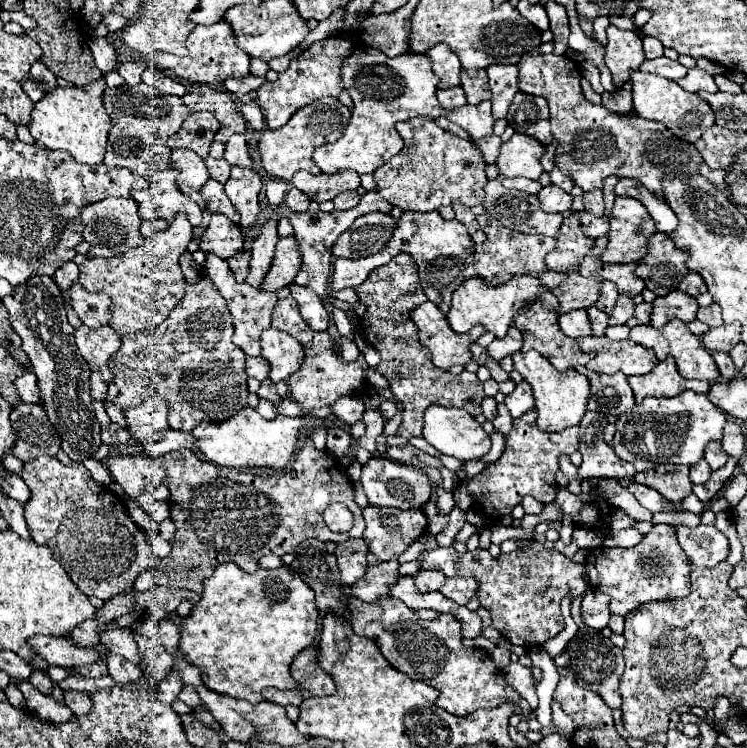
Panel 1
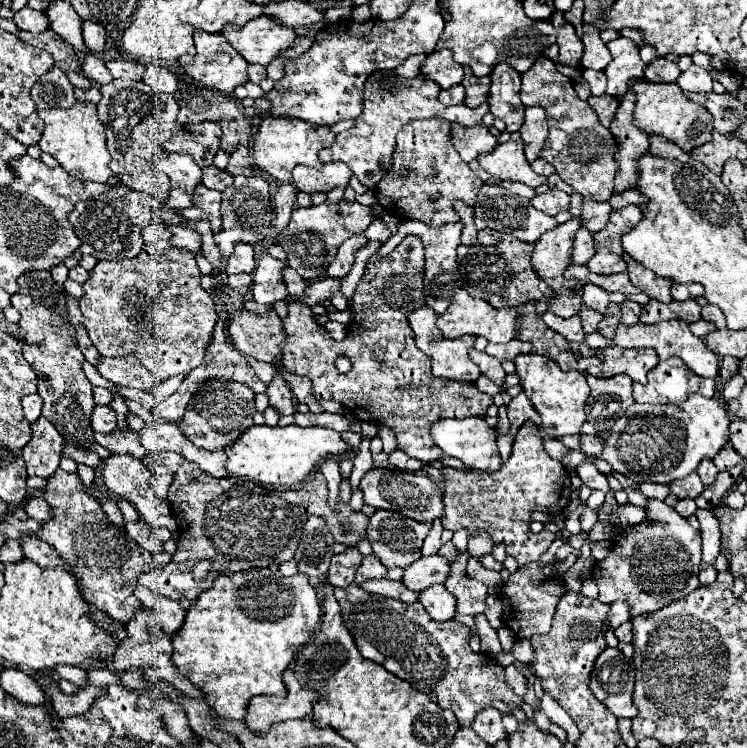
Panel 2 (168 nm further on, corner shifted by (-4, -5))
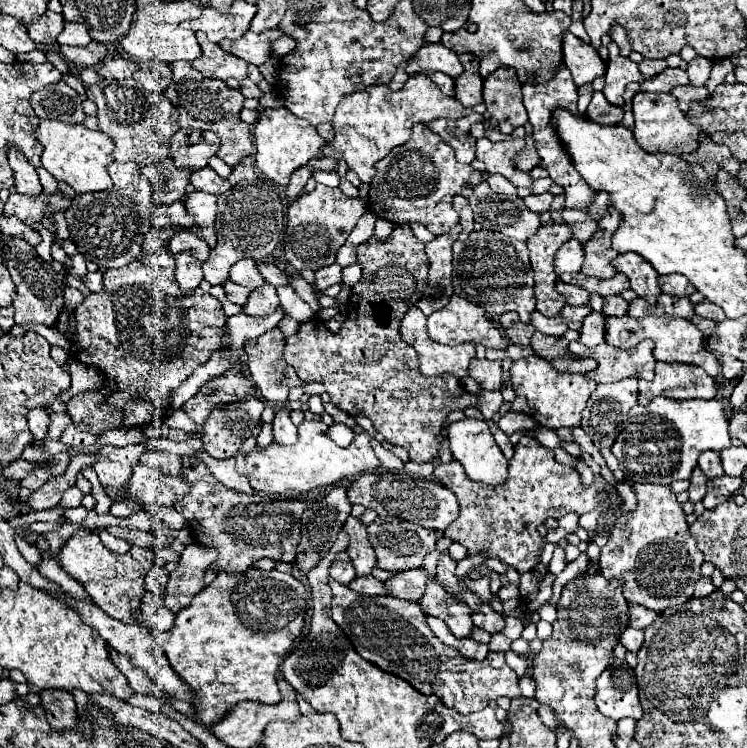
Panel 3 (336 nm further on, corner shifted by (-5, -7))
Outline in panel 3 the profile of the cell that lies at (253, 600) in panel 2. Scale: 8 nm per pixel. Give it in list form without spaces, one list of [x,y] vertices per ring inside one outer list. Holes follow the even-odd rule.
[[[251,567],[241,574],[219,572],[217,578],[201,590],[193,602],[183,608],[169,636],[155,632],[155,640],[163,646],[167,660],[173,670],[195,690],[195,712],[197,720],[205,726],[217,724],[229,714],[229,710],[243,700],[277,704],[281,700],[281,692],[277,688],[277,672],[287,654],[291,654],[295,638],[301,634],[307,614],[307,586],[291,574],[283,574],[279,570],[257,570]]]

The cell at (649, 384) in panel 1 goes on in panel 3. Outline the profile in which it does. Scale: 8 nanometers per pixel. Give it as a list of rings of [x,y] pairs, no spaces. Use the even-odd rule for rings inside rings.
[[[657,362],[655,378],[651,382],[639,380],[639,404],[649,404],[653,396],[665,396],[671,400],[711,400],[717,396],[717,382],[693,364]]]

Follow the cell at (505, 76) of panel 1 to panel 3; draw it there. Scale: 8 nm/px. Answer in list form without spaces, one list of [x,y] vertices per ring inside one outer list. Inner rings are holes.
[[[497,68],[483,86],[483,102],[487,112],[497,118],[503,134],[527,124],[527,112],[521,102],[521,82],[513,68]]]

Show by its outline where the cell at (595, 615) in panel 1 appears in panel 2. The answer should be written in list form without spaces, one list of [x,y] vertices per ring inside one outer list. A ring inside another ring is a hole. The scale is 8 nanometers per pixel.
[[[620,600],[620,602],[614,602],[614,604],[610,606],[608,620],[610,620],[610,626],[612,626],[612,628],[618,628],[620,624],[628,622],[628,620],[630,620],[630,608],[628,608],[628,604],[624,604],[622,600]]]

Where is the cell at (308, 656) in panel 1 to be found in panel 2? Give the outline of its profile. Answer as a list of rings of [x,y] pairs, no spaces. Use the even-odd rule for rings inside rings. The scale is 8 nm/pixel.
[[[290,668],[282,674],[288,694],[284,698],[276,696],[254,696],[248,702],[244,724],[250,732],[268,732],[272,724],[290,720],[290,718],[304,718],[312,714],[312,704],[318,700],[316,692],[302,690],[296,676]]]

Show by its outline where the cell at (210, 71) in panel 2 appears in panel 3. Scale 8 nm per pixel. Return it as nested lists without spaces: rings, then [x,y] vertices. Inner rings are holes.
[[[197,32],[197,40],[201,46],[201,56],[188,63],[207,78],[217,78],[231,88],[239,88],[241,80],[247,78],[247,62],[241,62],[241,58],[221,50],[219,44],[209,42],[203,32]]]

